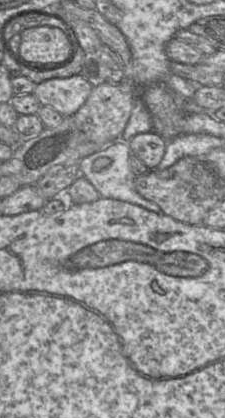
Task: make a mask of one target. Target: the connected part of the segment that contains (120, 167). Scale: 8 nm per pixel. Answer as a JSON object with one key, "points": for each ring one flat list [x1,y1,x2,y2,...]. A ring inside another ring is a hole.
{"points":[[118,139,108,144,103,150,81,159,80,175,84,176,99,192,102,198,129,202,155,213,163,213,152,201,143,198,135,188,136,176,129,164,131,150,128,142],[98,158,111,159,111,164,101,171,94,171,92,166]]}

